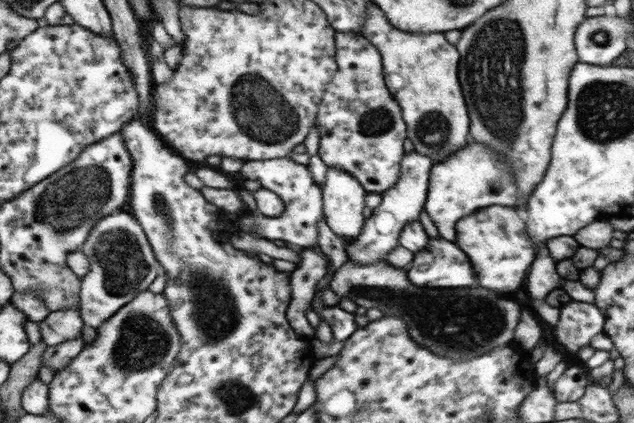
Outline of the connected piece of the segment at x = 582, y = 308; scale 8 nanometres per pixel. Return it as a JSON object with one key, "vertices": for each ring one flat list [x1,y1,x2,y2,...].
{"vertices":[[570,300,560,307,560,320,554,326,557,341,572,354,590,345,592,337,602,333,606,327,606,315,599,306]]}

